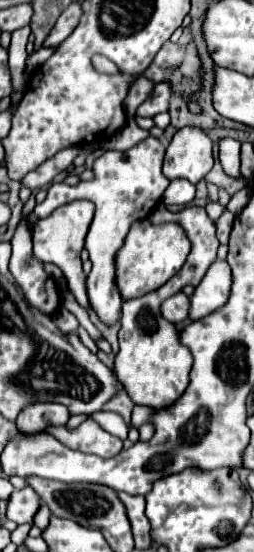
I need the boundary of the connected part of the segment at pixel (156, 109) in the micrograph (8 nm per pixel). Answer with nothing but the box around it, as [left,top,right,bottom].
[137,83,171,117]

